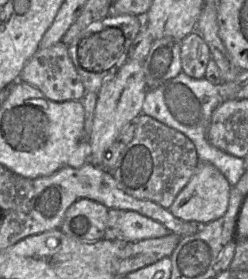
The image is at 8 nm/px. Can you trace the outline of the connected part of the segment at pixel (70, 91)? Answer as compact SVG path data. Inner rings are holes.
M62 41L46 49L39 48L23 67L18 80L36 87L54 102L81 100L85 95L68 47Z

